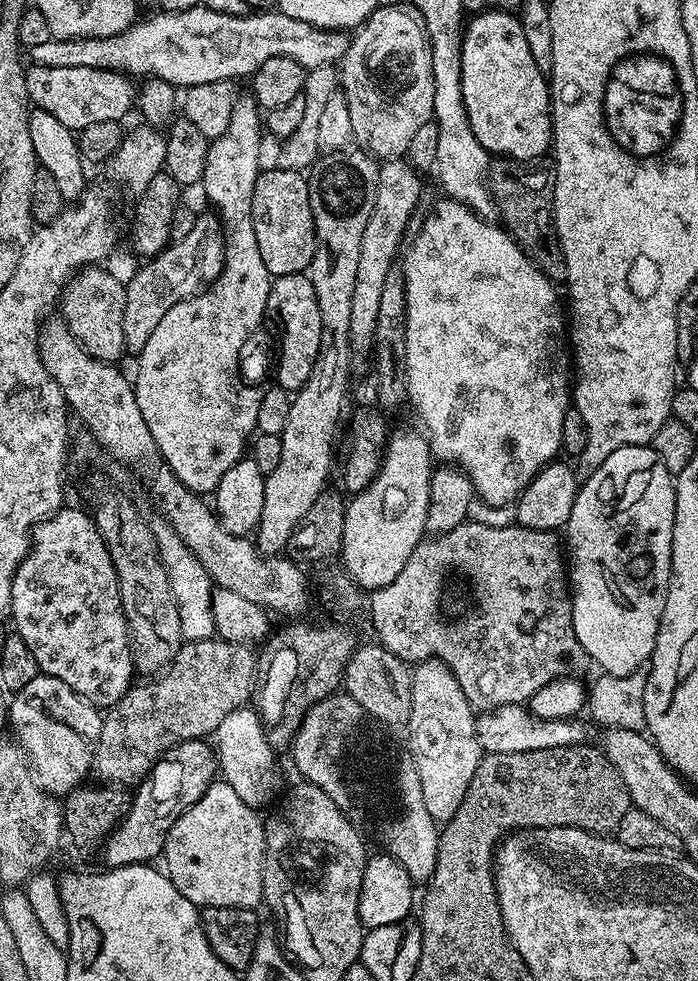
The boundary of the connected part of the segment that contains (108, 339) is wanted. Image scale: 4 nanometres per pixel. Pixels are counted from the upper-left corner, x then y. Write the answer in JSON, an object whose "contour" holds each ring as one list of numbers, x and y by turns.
{"contour":[[89,266,76,273,62,297,62,319,81,348,95,360,116,362,126,352,122,326,126,314,126,284,106,269,104,266]]}

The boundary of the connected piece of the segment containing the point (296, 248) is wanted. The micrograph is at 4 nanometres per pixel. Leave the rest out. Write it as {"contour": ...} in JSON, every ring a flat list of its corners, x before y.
{"contour":[[265,167,254,186,252,199,252,217,254,218,254,238,258,238,258,251,262,253,262,262,273,278,286,274,307,273,312,267,316,253,316,231,314,214,310,210,310,190,303,171,294,168]]}

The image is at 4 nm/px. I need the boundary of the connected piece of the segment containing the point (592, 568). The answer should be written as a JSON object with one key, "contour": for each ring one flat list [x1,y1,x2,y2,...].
{"contour":[[626,446,622,450,614,450,598,470,594,470,579,485,574,498,574,510,570,510,570,518,566,525,566,571,570,581,572,598,572,621,574,634,588,655,593,665,600,667,601,673,609,676,625,676,631,672,641,671,651,661,654,642,658,634,658,626,662,618,662,610,666,606,666,594,670,586,672,573,672,535,674,534,674,518,676,517,676,485,673,473,666,470,661,460,656,458,656,449,651,446]]}

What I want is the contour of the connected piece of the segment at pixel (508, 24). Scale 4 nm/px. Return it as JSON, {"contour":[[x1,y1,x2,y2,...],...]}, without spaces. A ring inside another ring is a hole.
{"contour":[[485,10,467,21,460,46,462,94,474,138,489,154,536,162,552,142,550,84,530,55,519,19,508,10]]}

